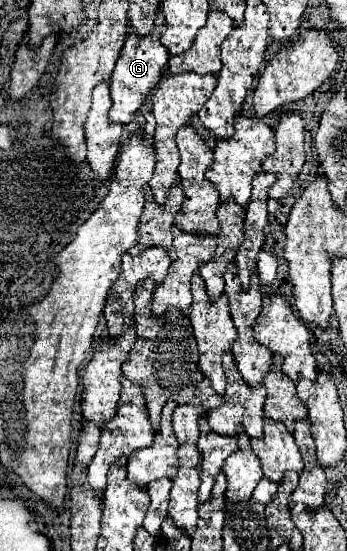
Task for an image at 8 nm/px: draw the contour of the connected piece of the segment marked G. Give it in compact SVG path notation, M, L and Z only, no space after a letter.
M154 27L148 35L140 35L132 29L126 29L126 39L120 51L120 57L116 61L112 79L110 79L110 93L112 93L112 109L108 113L110 121L114 123L130 123L134 119L134 113L140 111L144 99L152 93L154 85L160 79L162 69L168 65L170 53L168 49L160 43L160 29Z

